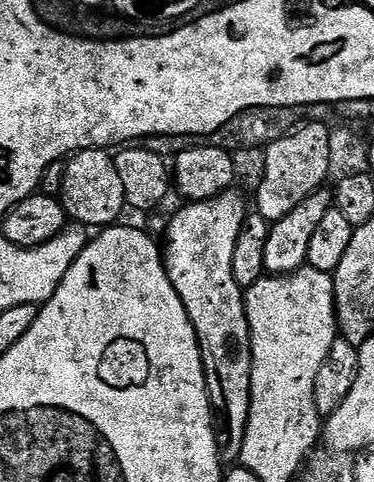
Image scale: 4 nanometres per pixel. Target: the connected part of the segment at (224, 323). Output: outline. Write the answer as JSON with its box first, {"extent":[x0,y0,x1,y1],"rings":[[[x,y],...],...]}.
{"extent":[162,190,252,466],"rings":[[[236,190],[224,191],[208,200],[188,202],[184,209],[167,221],[168,237],[165,238],[164,244],[162,243],[164,268],[174,290],[178,290],[178,298],[182,298],[182,306],[186,306],[186,314],[198,338],[208,397],[212,403],[216,445],[220,463],[224,466],[235,465],[242,454],[252,393],[252,339],[244,305],[245,289],[240,288],[234,279],[234,245],[238,242],[238,230],[242,230],[245,215],[244,200]]]}

